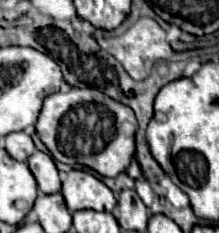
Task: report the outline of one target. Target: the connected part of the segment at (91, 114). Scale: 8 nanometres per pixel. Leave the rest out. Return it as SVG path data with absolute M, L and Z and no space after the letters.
M69 88L45 98L37 120L37 134L51 156L63 164L81 164L101 176L115 178L135 156L137 118L133 110L97 88Z

